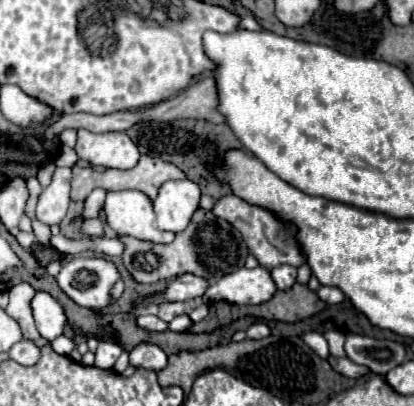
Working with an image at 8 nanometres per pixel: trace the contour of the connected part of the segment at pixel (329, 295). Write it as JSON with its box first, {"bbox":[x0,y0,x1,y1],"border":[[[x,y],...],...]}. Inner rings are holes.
{"bbox":[319,287,345,305],"border":[[[319,287],[319,297],[327,303],[327,305],[337,305],[345,299],[345,295],[341,293],[341,289],[337,287]]]}

